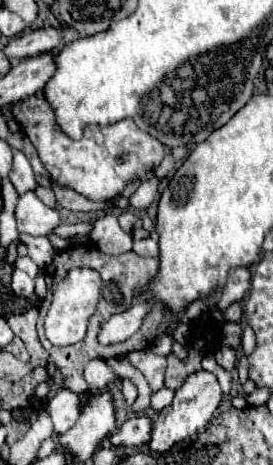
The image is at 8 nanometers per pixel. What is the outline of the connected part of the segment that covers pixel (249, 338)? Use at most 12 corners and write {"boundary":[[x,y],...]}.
{"boundary":[[247,325],[243,329],[243,351],[251,355],[257,347],[255,333]]}

